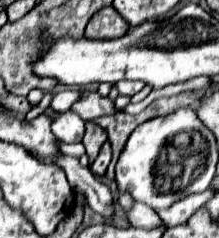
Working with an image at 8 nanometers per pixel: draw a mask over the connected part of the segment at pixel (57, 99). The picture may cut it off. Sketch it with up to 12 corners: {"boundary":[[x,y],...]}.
{"boundary":[[64,88],[52,96],[54,112],[68,110],[80,90]]}

